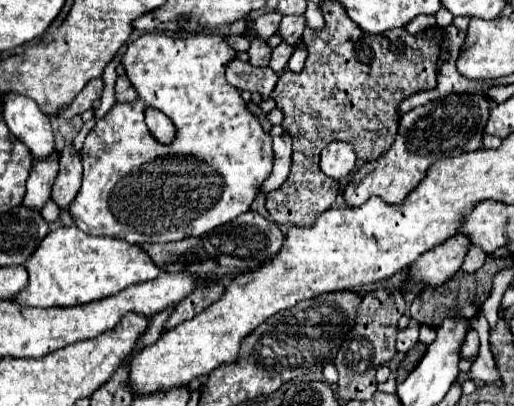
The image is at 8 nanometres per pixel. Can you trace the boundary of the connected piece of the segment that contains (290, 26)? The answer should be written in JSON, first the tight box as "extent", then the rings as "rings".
{"extent":[276,16,306,46],"rings":[[[284,16],[276,34],[282,38],[282,42],[286,42],[286,44],[292,46],[302,36],[304,24],[306,24],[304,16]]]}

